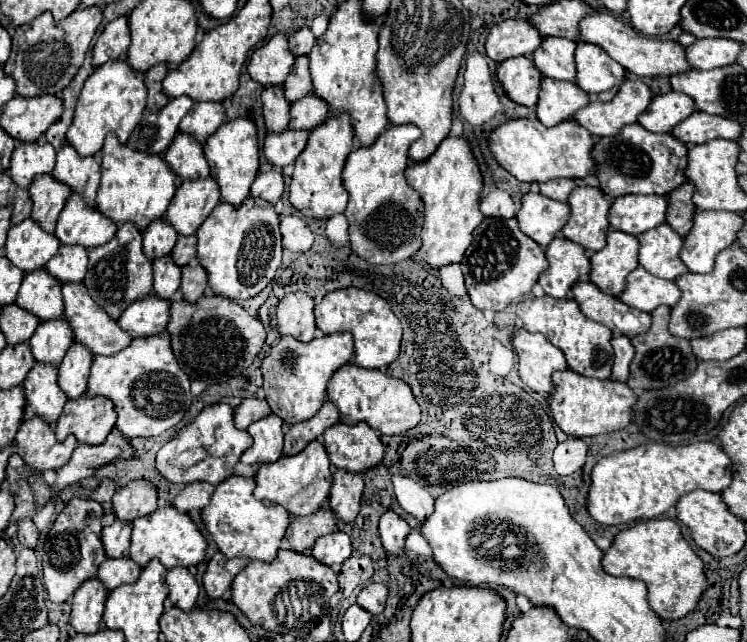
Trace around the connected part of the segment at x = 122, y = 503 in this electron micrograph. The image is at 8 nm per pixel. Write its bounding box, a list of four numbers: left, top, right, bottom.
[113,480,157,520]

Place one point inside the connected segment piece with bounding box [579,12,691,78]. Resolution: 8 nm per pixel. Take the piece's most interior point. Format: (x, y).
(647, 57)

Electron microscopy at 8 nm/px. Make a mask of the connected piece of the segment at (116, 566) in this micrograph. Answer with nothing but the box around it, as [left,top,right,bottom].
[97,556,141,590]

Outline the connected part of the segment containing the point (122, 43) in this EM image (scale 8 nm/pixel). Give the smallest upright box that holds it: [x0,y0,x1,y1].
[93,16,131,66]

